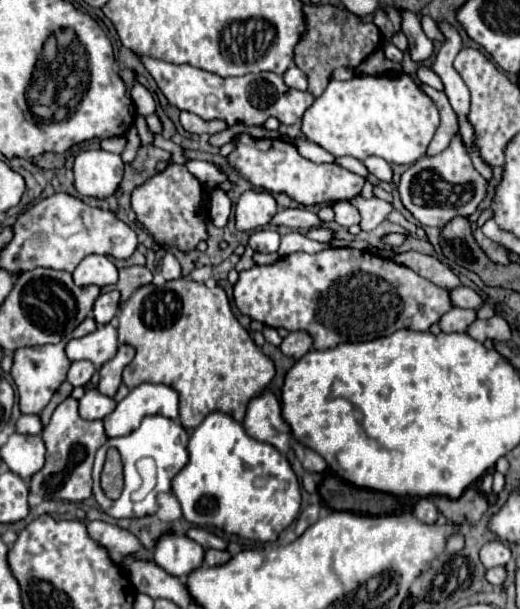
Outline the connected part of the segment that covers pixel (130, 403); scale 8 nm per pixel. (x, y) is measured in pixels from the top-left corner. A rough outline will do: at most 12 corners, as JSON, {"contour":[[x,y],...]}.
{"contour":[[143,383],[103,419],[109,437],[125,437],[143,417],[179,417],[179,395]]}

